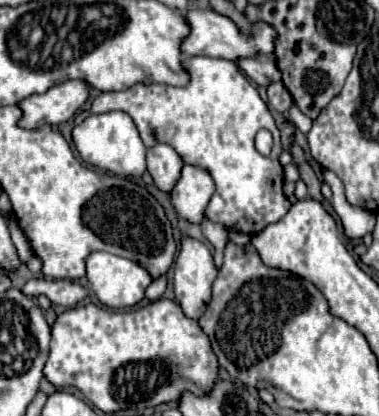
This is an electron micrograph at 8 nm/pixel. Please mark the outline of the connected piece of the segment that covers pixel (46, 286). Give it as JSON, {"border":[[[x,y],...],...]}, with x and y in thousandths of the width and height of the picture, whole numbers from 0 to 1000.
{"border":[[[90,668],[58,688],[58,702],[74,712],[121,707],[142,731],[164,731],[174,740],[195,740],[211,721],[232,712],[232,697],[190,673],[106,673]]]}

